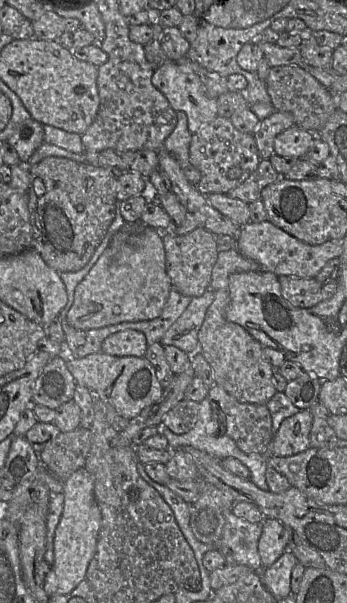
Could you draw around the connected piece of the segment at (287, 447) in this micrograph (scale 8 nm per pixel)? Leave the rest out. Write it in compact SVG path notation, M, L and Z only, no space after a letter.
M308 409L285 418L271 441L271 455L292 456L309 449L312 416Z

